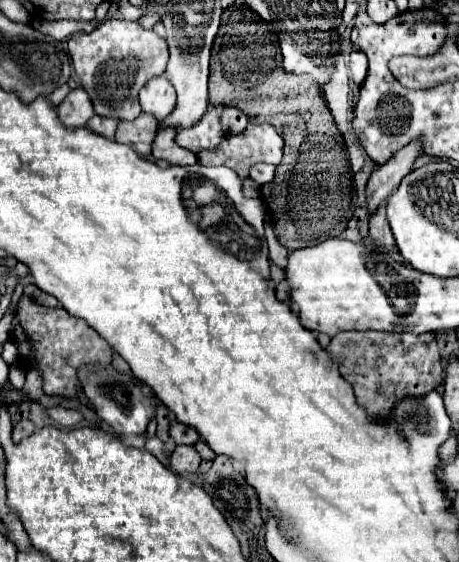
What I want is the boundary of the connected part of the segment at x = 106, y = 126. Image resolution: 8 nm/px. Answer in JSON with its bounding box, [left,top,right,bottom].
[87,114,119,140]

